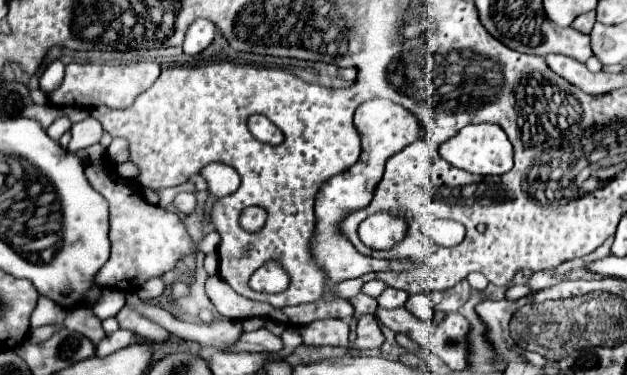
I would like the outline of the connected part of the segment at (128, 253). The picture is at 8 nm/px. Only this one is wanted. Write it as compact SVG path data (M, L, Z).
M100 143L86 147L78 151L76 155L86 165L86 177L90 185L108 201L109 205L112 253L110 253L110 259L98 271L96 285L118 287L118 289L130 287L124 291L136 291L138 285L142 285L146 279L160 277L162 273L170 271L174 263L182 259L182 255L194 249L194 243L188 237L180 217L156 205L148 205L140 193L140 187L134 181L122 179L116 173L114 163L110 163L106 149Z

